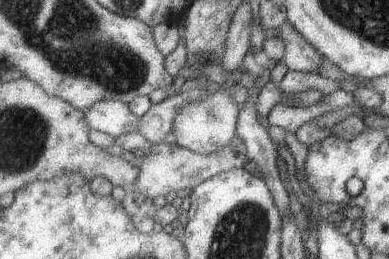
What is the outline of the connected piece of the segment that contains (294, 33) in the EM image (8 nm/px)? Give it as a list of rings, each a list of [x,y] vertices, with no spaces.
[[[290,22],[283,23],[277,36],[286,41],[286,67],[291,71],[319,73],[323,61],[327,58]]]

